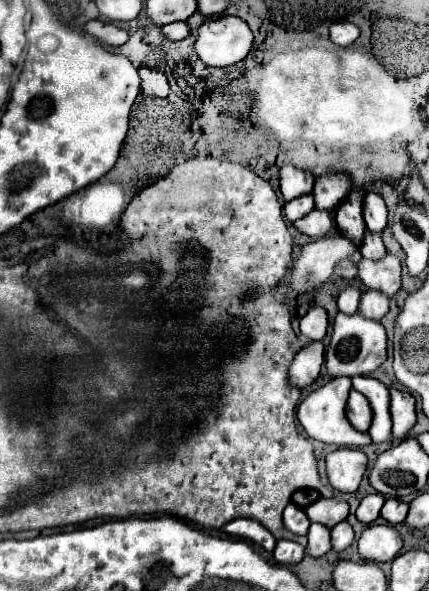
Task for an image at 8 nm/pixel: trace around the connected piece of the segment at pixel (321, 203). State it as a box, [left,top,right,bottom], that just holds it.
[312,174,352,212]

